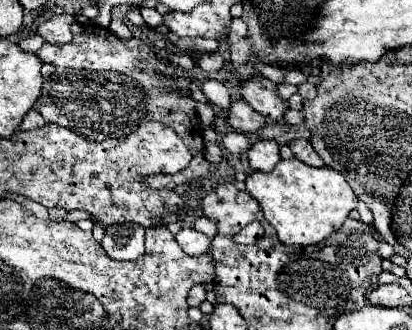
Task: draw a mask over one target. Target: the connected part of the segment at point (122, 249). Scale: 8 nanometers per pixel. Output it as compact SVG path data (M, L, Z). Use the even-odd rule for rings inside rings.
M119 223L109 225L105 229L105 237L101 241L101 247L111 259L123 259L133 261L145 255L145 227L137 223Z

